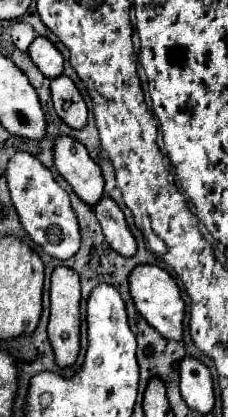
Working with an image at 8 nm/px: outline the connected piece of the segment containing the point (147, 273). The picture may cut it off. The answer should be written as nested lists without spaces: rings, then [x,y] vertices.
[[[142,264],[136,266],[130,272],[130,282],[128,282],[128,290],[132,296],[132,302],[136,306],[136,310],[142,314],[142,318],[154,328],[158,330],[164,338],[172,338],[172,340],[180,340],[182,338],[182,318],[184,318],[184,302],[180,298],[180,290],[174,282],[174,278],[152,264]]]

